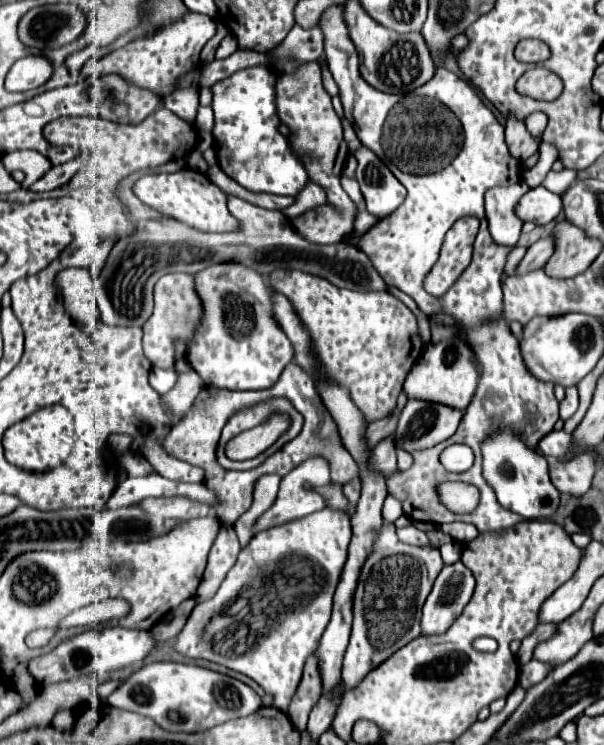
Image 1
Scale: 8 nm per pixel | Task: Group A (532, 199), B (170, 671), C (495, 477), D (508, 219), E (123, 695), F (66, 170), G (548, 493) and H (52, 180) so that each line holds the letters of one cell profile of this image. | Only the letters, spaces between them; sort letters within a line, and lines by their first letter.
A
B E
C G
D
F H

